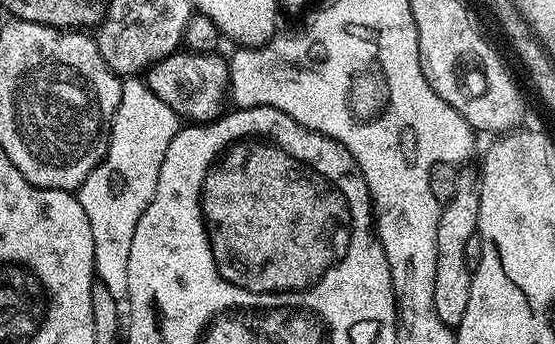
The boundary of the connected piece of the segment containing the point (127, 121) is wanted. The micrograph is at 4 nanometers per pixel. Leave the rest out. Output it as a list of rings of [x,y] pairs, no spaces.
[[[123,78],[122,96],[110,127],[106,158],[88,173],[76,192],[84,217],[88,217],[88,225],[92,225],[97,280],[104,282],[112,297],[119,301],[125,300],[128,289],[126,262],[128,253],[132,253],[132,233],[136,233],[136,225],[156,193],[164,153],[168,153],[168,145],[172,145],[172,137],[176,137],[179,130],[177,113],[168,109],[141,78]]]

